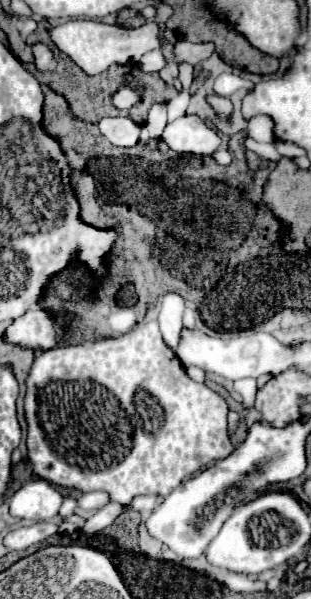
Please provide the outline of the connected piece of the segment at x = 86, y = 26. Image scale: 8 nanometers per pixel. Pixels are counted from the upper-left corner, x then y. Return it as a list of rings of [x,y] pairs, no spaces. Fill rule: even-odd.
[[[77,19],[77,21],[67,21],[63,25],[53,27],[49,35],[57,43],[57,47],[63,53],[67,53],[89,75],[97,75],[113,63],[117,65],[137,63],[145,53],[153,49],[161,49],[161,27],[155,21],[147,21],[137,29],[123,29],[117,25],[105,25],[93,19]]]

